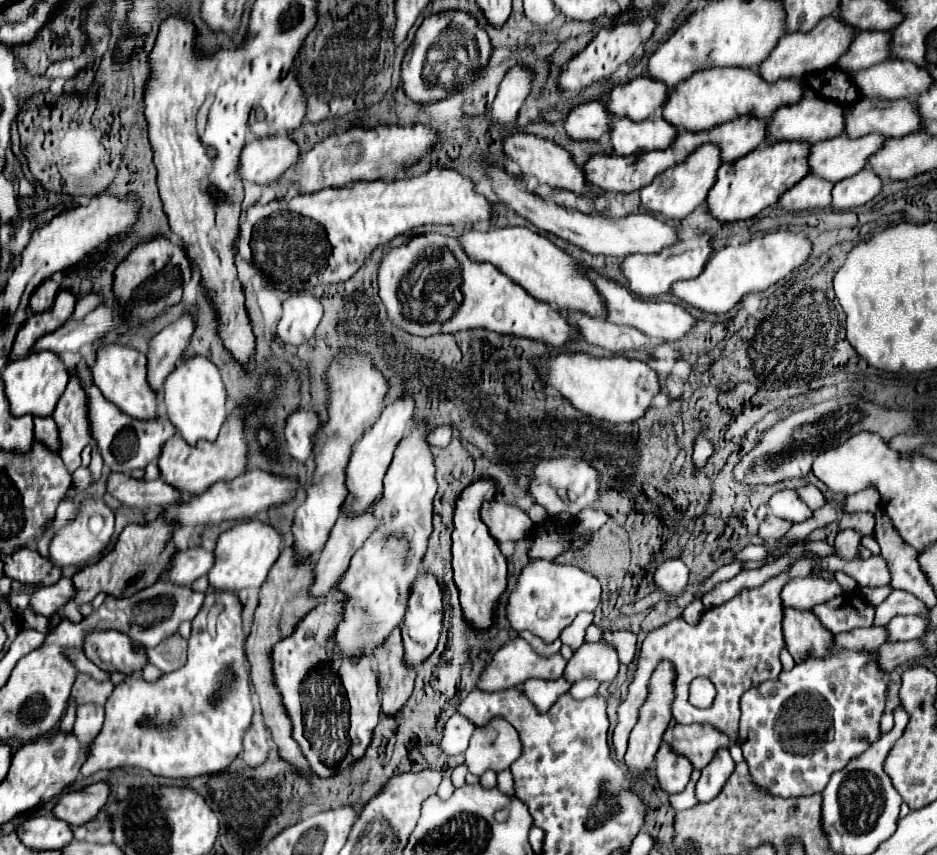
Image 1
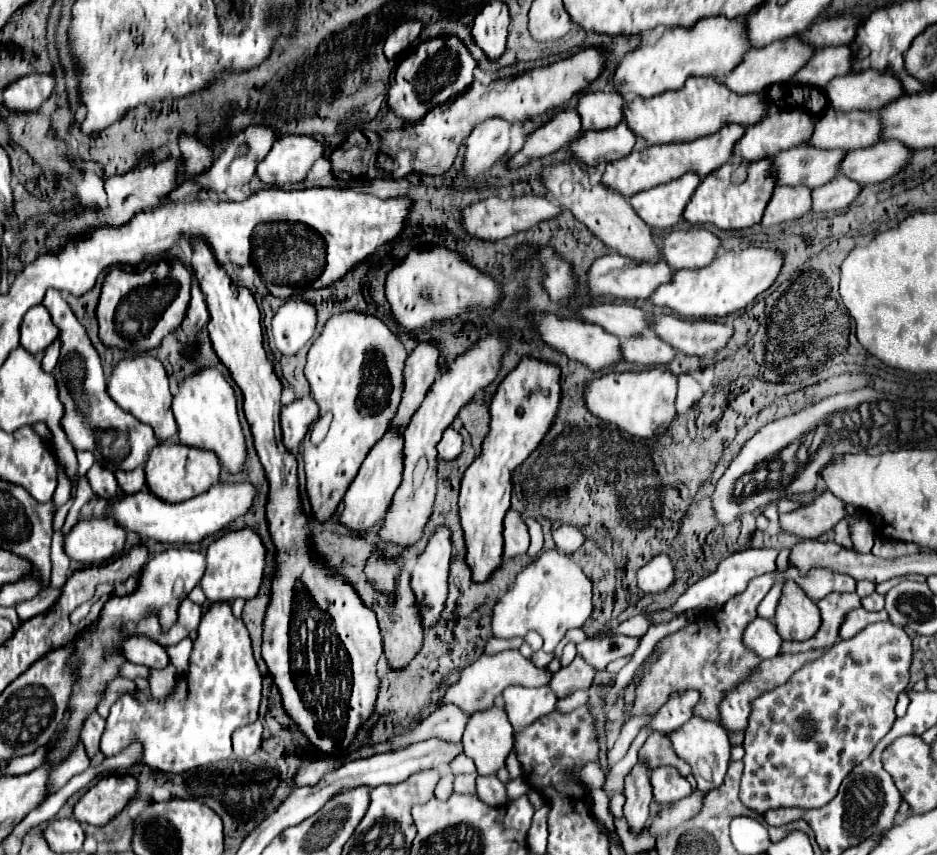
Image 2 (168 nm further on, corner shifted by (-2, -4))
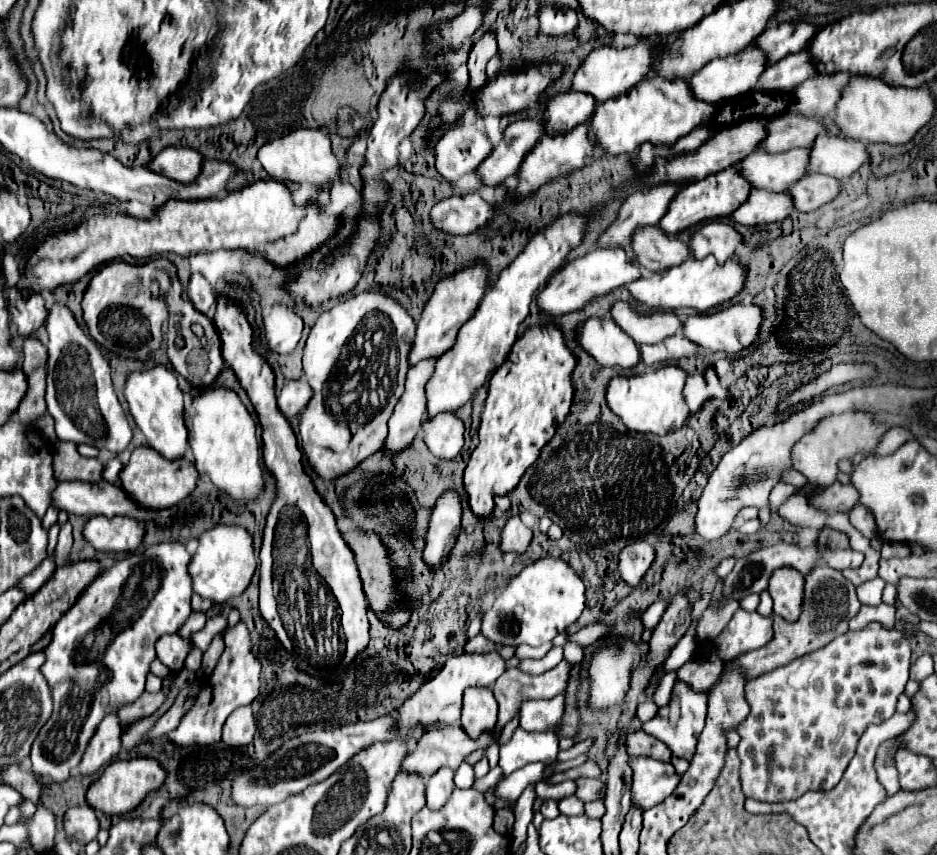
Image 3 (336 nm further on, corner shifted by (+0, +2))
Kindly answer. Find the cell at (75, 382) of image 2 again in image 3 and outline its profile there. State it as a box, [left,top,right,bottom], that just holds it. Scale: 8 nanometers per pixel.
[46,304,132,454]

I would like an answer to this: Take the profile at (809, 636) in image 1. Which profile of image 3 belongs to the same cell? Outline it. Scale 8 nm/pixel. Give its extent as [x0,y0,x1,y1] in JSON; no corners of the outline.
[768,568,804,622]

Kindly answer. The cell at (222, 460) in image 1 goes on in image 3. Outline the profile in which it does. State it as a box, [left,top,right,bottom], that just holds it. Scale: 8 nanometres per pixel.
[120,446,198,510]

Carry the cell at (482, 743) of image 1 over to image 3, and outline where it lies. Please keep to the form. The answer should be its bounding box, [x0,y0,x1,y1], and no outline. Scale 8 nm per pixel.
[462,688,498,738]

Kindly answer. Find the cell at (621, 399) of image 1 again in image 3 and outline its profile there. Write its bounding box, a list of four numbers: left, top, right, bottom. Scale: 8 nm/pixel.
[608,366,690,436]

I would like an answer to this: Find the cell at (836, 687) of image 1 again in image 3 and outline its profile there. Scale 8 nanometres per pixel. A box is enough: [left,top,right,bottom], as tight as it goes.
[736,624,910,802]

